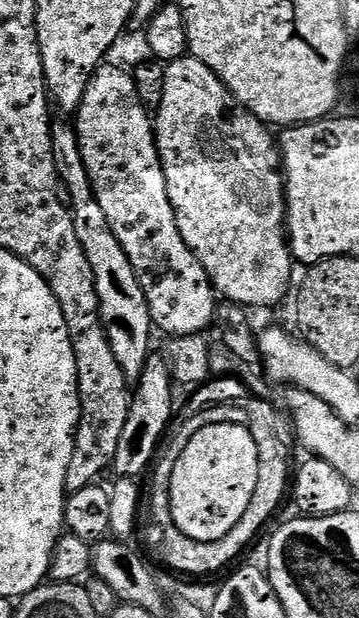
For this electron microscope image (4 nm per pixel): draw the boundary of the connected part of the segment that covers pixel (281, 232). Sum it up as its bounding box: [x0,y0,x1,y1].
[154,55,296,310]

